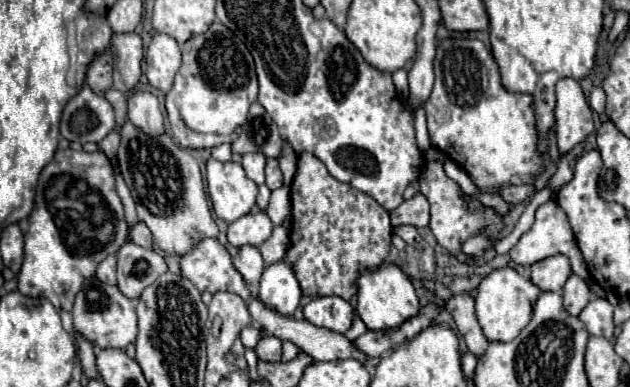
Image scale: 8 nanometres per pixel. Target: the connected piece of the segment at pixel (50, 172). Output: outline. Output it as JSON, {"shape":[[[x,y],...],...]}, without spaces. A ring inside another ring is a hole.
{"shape":[[[57,149],[55,159],[41,171],[35,211],[27,219],[19,221],[19,227],[25,235],[25,259],[17,275],[19,293],[31,299],[47,299],[57,311],[73,309],[73,299],[81,289],[81,283],[91,279],[97,265],[107,255],[117,253],[123,243],[133,241],[141,247],[153,245],[151,231],[145,223],[137,221],[135,225],[129,225],[125,221],[123,205],[115,191],[111,161],[101,151],[89,153],[82,149]],[[73,211],[83,211],[81,215],[89,221],[91,229],[87,229],[87,239],[83,241],[77,241],[77,223],[71,217]]]}

